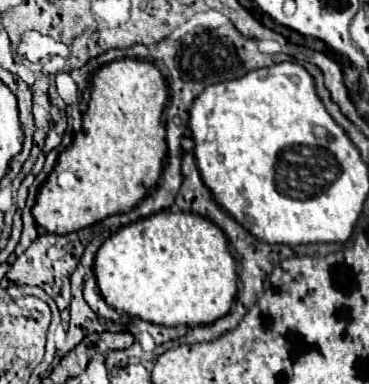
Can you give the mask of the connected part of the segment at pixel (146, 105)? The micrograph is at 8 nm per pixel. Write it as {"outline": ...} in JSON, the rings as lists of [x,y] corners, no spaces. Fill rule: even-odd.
{"outline":[[[120,59],[106,63],[92,73],[90,93],[92,97],[82,113],[84,131],[78,131],[72,143],[60,153],[56,167],[50,175],[50,183],[56,181],[58,189],[40,189],[36,205],[32,207],[36,223],[48,233],[68,235],[72,231],[80,231],[88,225],[94,225],[110,215],[130,211],[148,195],[148,187],[154,187],[162,175],[166,155],[166,131],[162,123],[162,111],[168,101],[168,89],[158,67],[136,59]],[[64,175],[70,177],[68,185],[64,181],[60,183],[60,177]]]}

